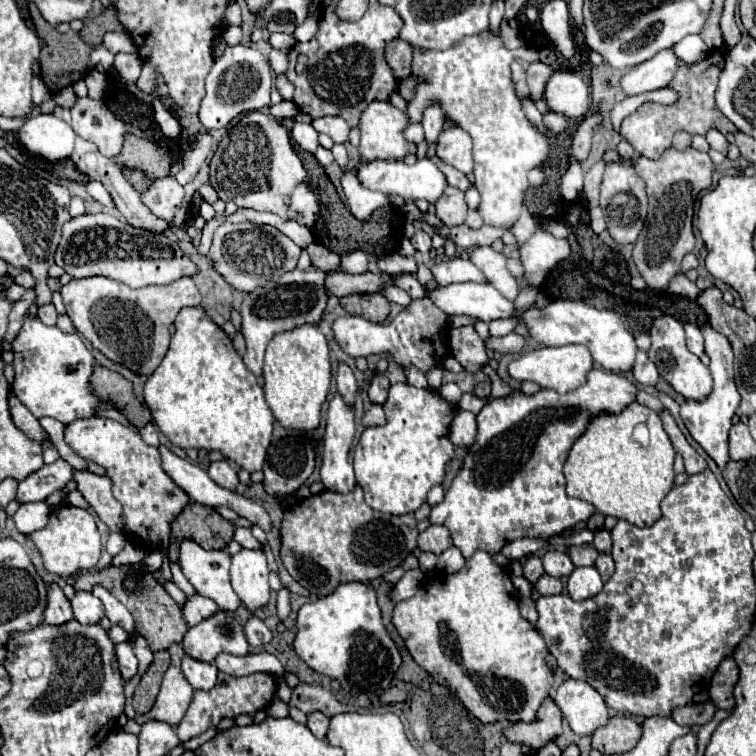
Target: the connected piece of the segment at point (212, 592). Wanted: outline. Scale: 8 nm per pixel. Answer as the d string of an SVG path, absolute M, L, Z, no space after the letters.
M193 540L181 542L179 566L187 580L195 586L197 594L217 602L219 610L237 610L241 600L229 582L229 560L225 550L203 550Z

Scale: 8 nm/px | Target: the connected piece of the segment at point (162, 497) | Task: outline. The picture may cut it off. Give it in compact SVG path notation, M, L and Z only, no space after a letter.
M85 418L85 420L75 420L67 424L65 442L81 458L93 460L105 468L105 476L113 482L113 496L123 506L121 518L127 530L125 534L133 538L131 542L135 546L141 546L145 552L149 550L163 552L163 564L159 570L153 572L153 576L163 586L171 582L173 576L171 576L169 558L167 558L171 522L179 516L179 512L183 512L185 506L191 504L191 498L163 470L159 448L145 444L139 432L109 418Z

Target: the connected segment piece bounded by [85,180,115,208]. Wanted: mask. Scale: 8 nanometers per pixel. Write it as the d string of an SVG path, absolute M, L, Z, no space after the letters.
M89 180L89 182L85 184L85 188L87 188L87 194L89 194L91 198L99 200L103 206L107 206L107 208L113 208L113 206L115 206L115 204L113 204L113 200L111 200L111 196L107 194L107 190L105 190L99 182Z

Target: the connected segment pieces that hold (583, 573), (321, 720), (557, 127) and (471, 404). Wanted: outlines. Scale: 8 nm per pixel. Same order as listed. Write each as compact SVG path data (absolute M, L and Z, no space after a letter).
M587 566L587 568L575 568L569 576L569 596L573 600L587 600L591 596L595 596L599 590L603 588L603 580L597 572L595 566Z
M313 712L307 716L307 728L317 736L317 738L325 738L327 728L329 728L329 718L323 712Z
M549 112L545 116L545 126L549 132L563 132L567 128L567 118L561 116L561 114L555 114L555 112Z
M463 394L461 402L459 402L459 408L463 408L463 410L469 410L469 412L477 414L477 412L485 406L485 402L487 402L487 400L481 400L481 398L473 396L473 394Z

